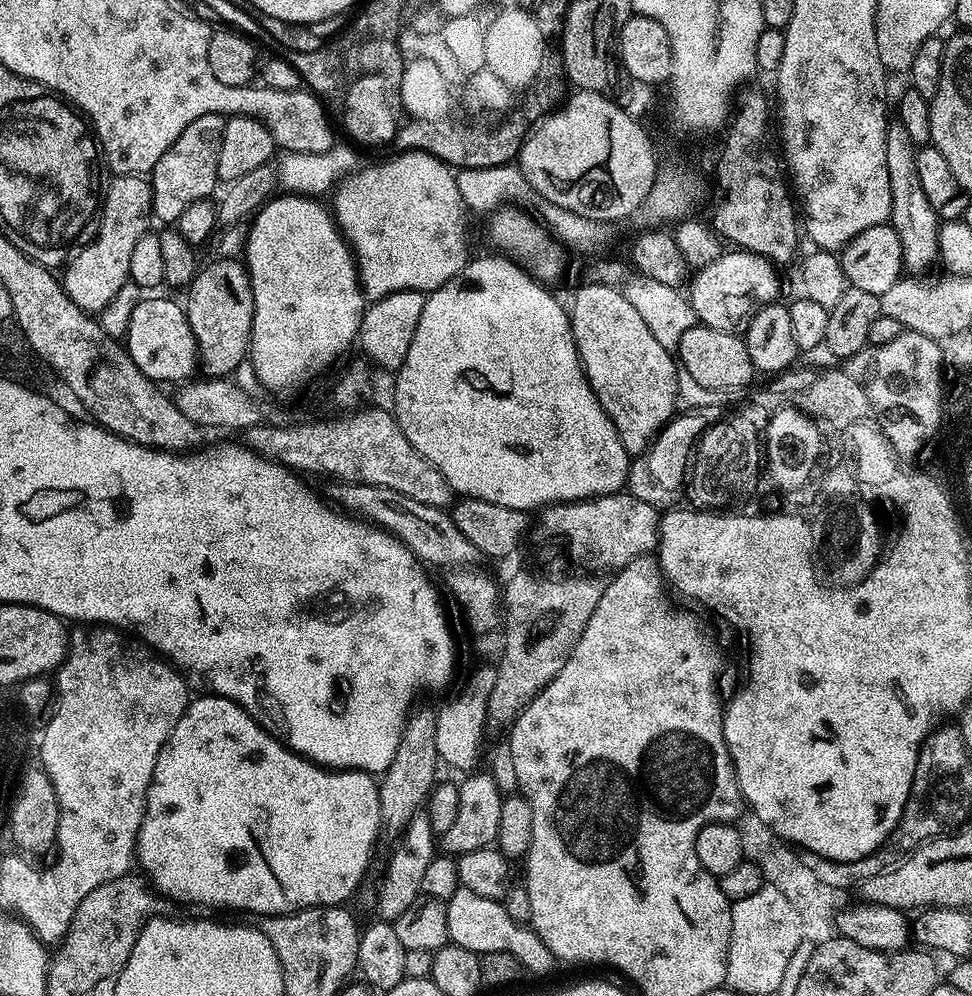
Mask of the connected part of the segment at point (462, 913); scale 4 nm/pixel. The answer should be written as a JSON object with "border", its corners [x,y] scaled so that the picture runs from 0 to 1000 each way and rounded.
{"border":[[[474,890],[459,907],[461,910],[459,930],[461,931],[461,943],[464,947],[491,958],[529,954],[537,972],[544,977],[547,975],[551,980],[564,980],[574,971],[572,959],[558,945],[545,942],[542,931],[530,929],[525,924],[525,919],[522,918],[515,905],[496,902],[492,898],[488,898],[488,894]]]}

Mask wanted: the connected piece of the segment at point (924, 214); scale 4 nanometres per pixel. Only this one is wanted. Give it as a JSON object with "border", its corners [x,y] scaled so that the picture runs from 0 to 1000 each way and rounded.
{"border":[[[925,120],[915,123],[912,133],[912,171],[916,180],[917,213],[915,224],[925,237],[928,245],[930,269],[936,275],[949,275],[966,260],[965,235],[967,220],[950,194],[949,183],[945,182],[942,161],[944,149]]]}

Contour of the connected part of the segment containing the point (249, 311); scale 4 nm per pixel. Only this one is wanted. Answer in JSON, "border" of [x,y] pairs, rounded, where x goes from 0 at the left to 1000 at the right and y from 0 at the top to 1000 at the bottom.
{"border":[[[225,259],[203,272],[198,284],[192,286],[193,305],[191,312],[195,331],[202,340],[202,352],[213,377],[218,380],[235,380],[247,364],[254,362],[259,348],[259,324],[261,323],[261,295],[259,280],[255,278],[254,268],[243,259]]]}

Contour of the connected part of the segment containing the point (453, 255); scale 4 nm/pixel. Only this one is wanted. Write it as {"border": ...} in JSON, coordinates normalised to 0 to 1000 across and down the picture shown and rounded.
{"border":[[[423,151],[413,152],[413,157],[407,157],[404,161],[397,161],[393,165],[383,165],[380,169],[363,172],[355,176],[353,180],[345,186],[344,194],[346,198],[340,204],[341,212],[344,214],[346,228],[350,230],[351,237],[358,243],[358,248],[362,250],[362,256],[366,262],[366,272],[370,278],[371,286],[374,290],[376,298],[380,302],[392,301],[406,293],[434,293],[441,294],[451,291],[460,281],[467,279],[477,270],[477,266],[484,260],[481,254],[481,237],[477,234],[477,215],[479,208],[473,199],[472,187],[470,185],[470,174],[462,166],[456,165],[449,157],[443,157],[440,153],[426,153]]]}

